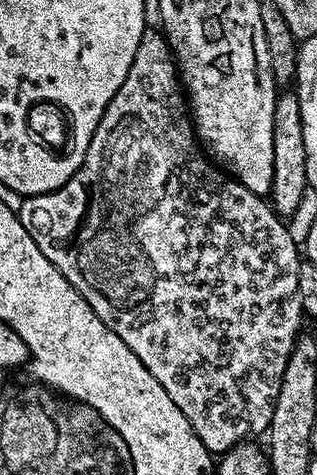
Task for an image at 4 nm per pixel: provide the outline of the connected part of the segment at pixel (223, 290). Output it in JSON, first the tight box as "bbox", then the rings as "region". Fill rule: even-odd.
{"bbox":[17,28,301,456],"region":[[[148,28],[141,36],[141,44],[137,44],[137,52],[133,64],[129,68],[129,76],[125,76],[125,84],[117,88],[117,96],[107,106],[102,120],[97,124],[95,135],[91,138],[89,148],[83,157],[81,168],[61,188],[48,194],[33,194],[24,197],[21,208],[17,211],[21,224],[33,236],[37,248],[55,267],[73,284],[73,288],[97,312],[101,321],[111,329],[149,368],[149,372],[169,392],[169,400],[181,408],[181,412],[189,420],[189,424],[197,432],[201,444],[210,450],[212,455],[222,456],[252,436],[268,429],[273,416],[273,408],[277,400],[277,392],[281,388],[281,380],[285,374],[285,364],[289,360],[291,350],[295,347],[296,338],[300,337],[299,318],[299,268],[301,250],[297,238],[287,231],[288,223],[275,213],[274,209],[260,195],[249,192],[234,178],[228,176],[210,157],[205,156],[201,143],[195,133],[193,119],[189,113],[189,102],[173,61],[171,46],[159,28]]]}

